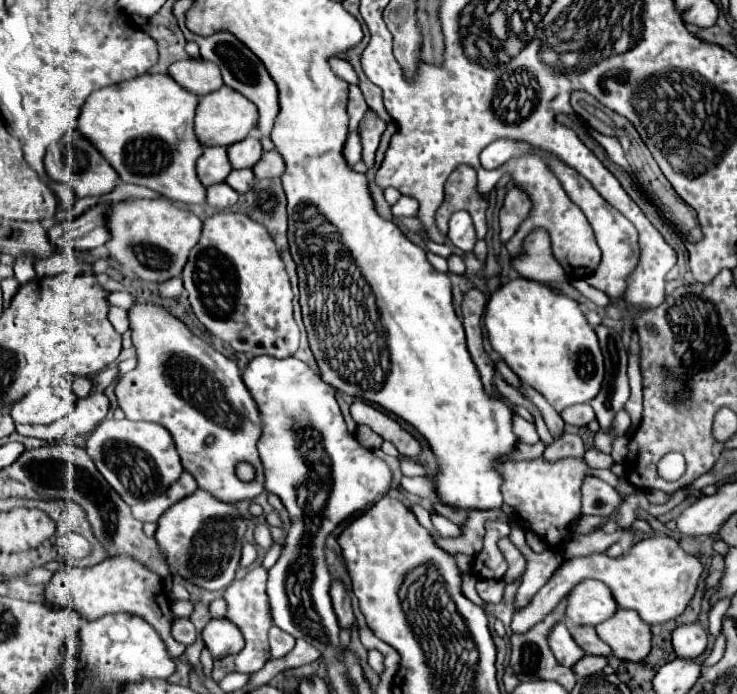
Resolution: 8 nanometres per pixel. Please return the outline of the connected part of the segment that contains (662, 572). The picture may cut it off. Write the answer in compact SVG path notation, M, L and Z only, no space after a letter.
M662 533L638 541L626 555L616 557L616 559L608 557L604 553L568 559L550 577L550 581L532 597L532 601L514 613L512 633L530 631L550 611L554 611L554 607L564 599L564 595L582 579L602 581L610 589L618 607L636 611L640 615L640 619L646 621L648 625L662 625L662 623L678 617L686 609L688 601L692 599L692 595L696 591L700 573L702 573L702 563L698 563L698 559L688 555L674 537L668 537Z

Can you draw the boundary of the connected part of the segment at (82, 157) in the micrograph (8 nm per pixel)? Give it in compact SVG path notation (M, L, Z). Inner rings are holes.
M76 129L70 131L68 135L64 135L60 139L60 143L54 143L52 147L46 149L44 167L46 167L46 173L52 181L56 181L56 183L60 181L60 183L70 185L74 189L76 197L106 195L114 189L116 179L118 179L118 173L108 165L108 161L84 137L80 137L80 133Z

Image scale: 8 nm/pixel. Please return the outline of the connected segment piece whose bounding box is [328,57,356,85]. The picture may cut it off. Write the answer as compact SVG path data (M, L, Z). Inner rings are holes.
M330 57L330 59L328 59L328 65L330 65L330 69L332 69L340 79L344 79L344 81L356 85L356 73L354 73L354 69L352 69L352 65L350 65L348 61Z

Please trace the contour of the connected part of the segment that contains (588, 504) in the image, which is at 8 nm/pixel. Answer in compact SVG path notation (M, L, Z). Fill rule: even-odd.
M588 475L582 483L582 513L584 515L610 515L620 503L620 495L606 481Z

